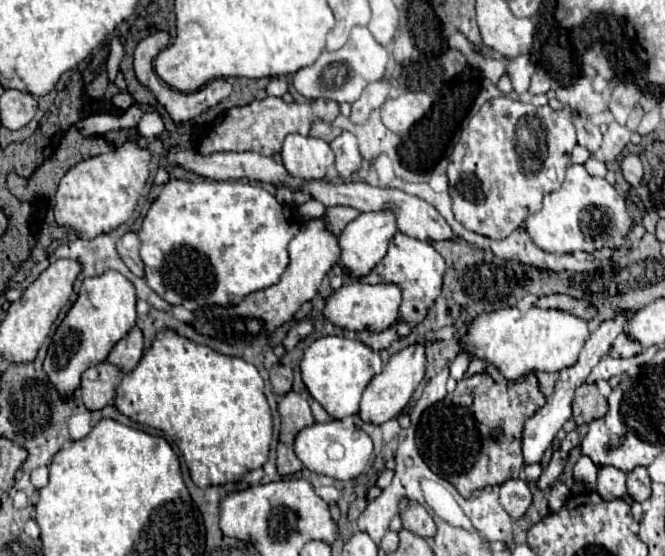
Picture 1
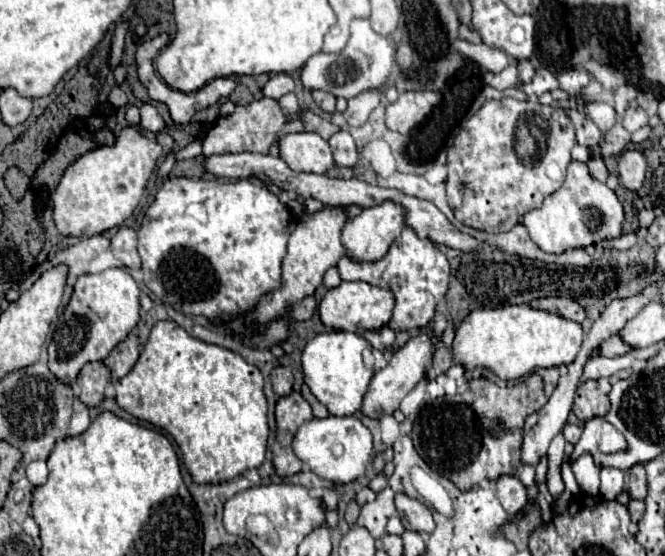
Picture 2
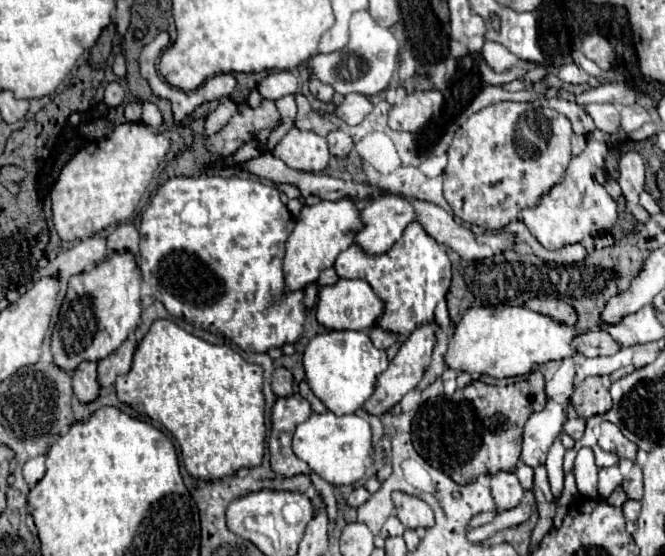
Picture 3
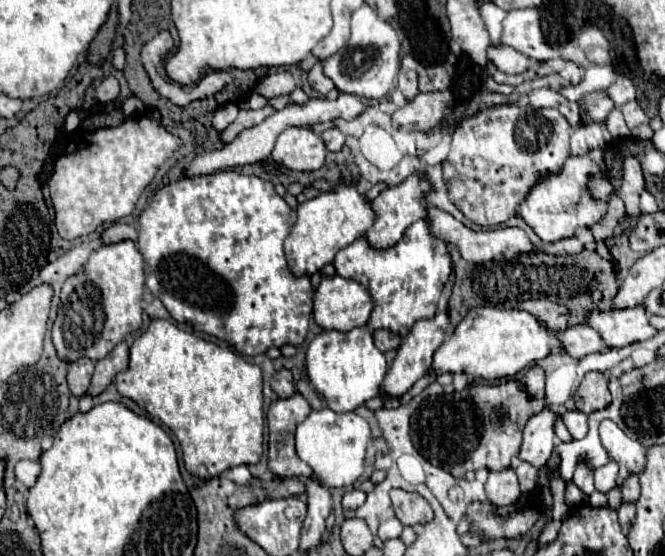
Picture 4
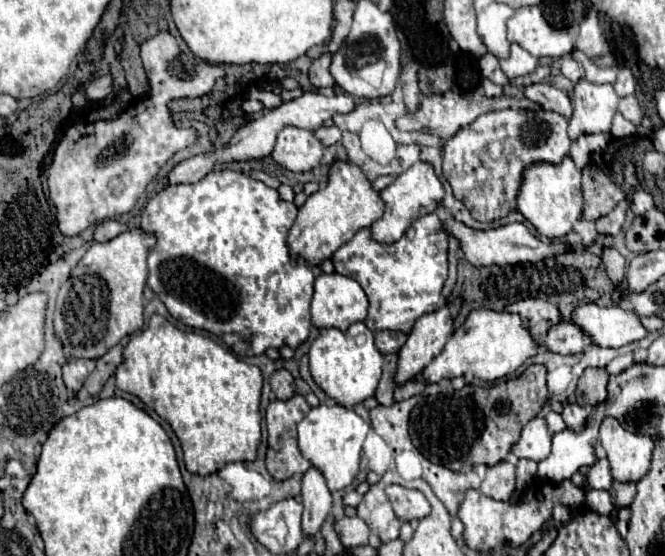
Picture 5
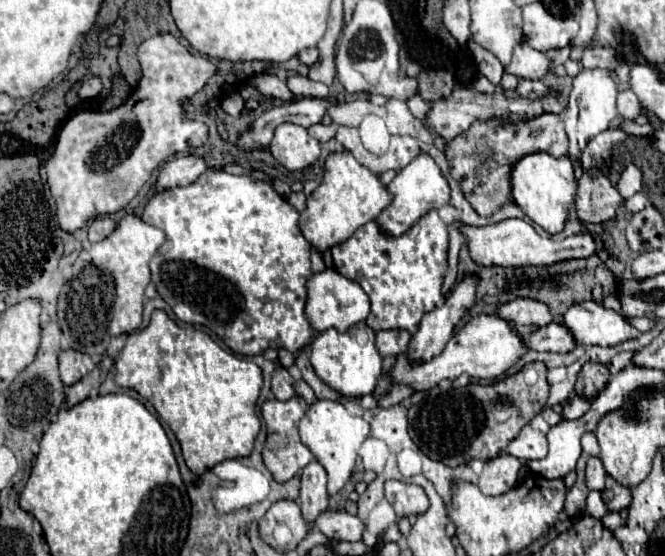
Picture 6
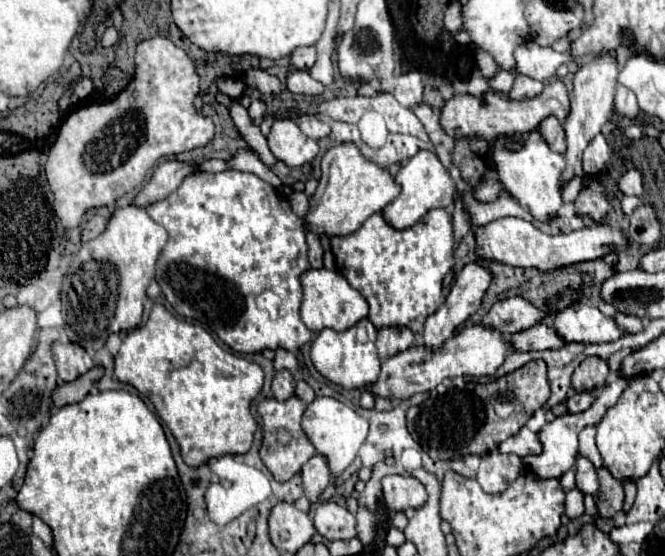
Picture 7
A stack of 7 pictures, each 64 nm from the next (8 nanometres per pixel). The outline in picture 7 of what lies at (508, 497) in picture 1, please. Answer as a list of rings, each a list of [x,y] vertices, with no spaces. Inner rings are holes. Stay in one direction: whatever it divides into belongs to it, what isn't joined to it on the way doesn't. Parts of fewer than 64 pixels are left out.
[[[490,452],[482,456],[476,480],[486,494],[500,494],[520,476],[522,470],[524,464],[516,454]]]

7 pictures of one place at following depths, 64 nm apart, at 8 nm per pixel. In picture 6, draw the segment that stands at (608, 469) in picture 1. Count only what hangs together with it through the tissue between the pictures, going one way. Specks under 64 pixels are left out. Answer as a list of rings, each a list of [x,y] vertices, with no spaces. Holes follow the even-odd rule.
[[[588,458],[588,464],[586,464],[586,484],[590,490],[604,490],[606,486],[606,468],[602,464],[600,458]]]

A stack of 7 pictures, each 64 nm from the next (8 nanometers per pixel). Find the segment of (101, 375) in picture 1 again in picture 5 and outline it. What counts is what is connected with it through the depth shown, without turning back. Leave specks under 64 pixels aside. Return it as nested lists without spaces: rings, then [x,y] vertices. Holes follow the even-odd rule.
[[[76,358],[76,360],[66,362],[64,364],[64,384],[66,384],[66,388],[72,394],[76,394],[84,386],[84,382],[86,382],[86,378],[92,370],[94,370],[94,362],[86,360],[86,358]]]

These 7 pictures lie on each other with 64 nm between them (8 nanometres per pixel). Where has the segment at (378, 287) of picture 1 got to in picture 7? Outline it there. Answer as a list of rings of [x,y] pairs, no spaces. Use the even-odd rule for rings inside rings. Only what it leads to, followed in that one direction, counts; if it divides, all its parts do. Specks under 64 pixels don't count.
[[[322,268],[322,270],[304,272],[302,290],[304,290],[304,298],[302,298],[302,306],[300,306],[300,316],[302,316],[302,322],[314,332],[320,332],[324,328],[344,332],[368,316],[366,298],[356,288],[352,288],[346,282],[346,278],[336,270]]]

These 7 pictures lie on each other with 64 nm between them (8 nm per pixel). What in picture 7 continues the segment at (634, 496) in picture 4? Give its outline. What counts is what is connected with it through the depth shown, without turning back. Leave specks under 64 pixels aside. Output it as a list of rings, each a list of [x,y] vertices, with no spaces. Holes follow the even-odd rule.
[[[600,468],[598,474],[600,474],[598,510],[600,510],[600,516],[610,518],[618,514],[624,506],[624,486],[616,478],[612,478],[612,474],[606,468]]]

